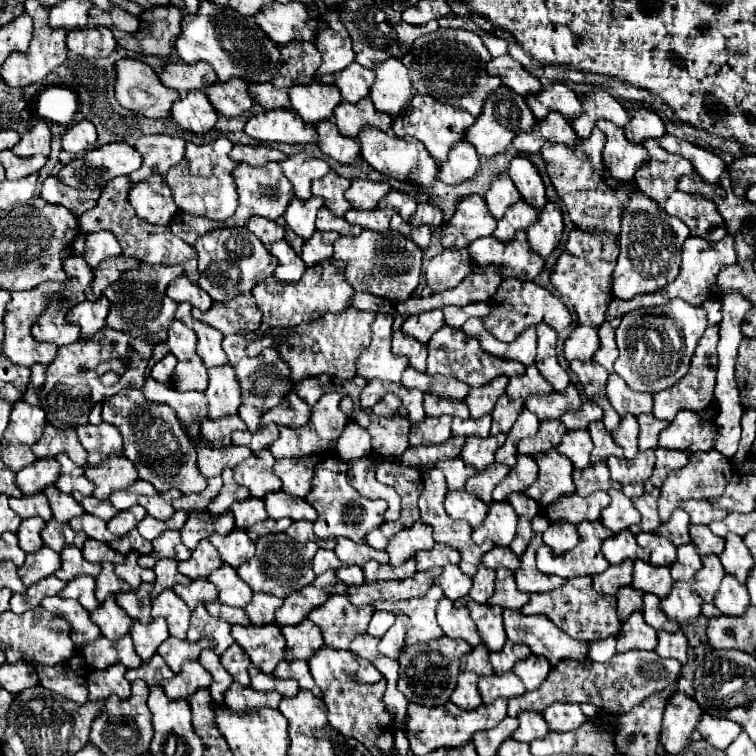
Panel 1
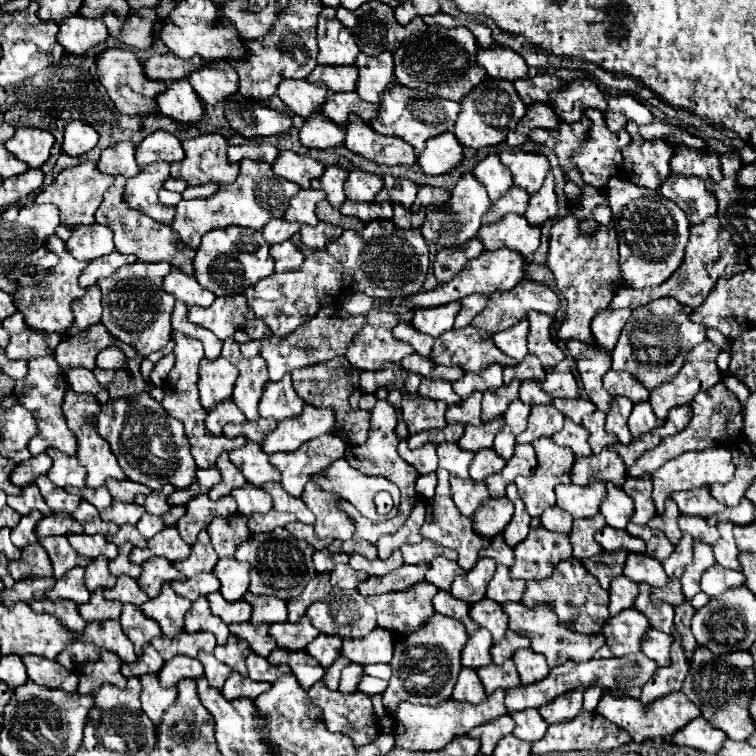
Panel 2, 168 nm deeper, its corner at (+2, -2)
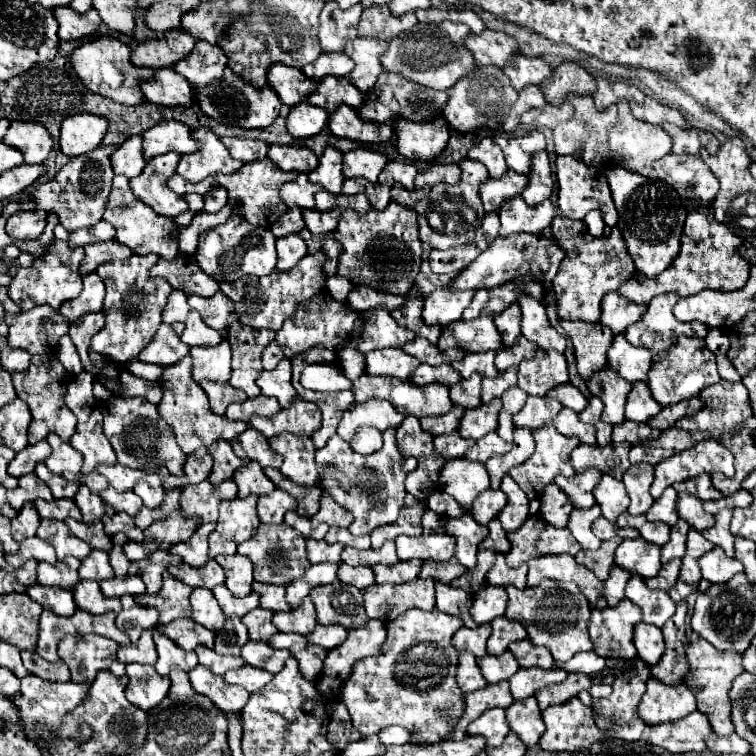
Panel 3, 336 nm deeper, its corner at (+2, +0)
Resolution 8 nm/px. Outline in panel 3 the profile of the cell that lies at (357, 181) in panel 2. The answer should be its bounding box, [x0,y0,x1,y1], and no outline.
[342,149,388,181]

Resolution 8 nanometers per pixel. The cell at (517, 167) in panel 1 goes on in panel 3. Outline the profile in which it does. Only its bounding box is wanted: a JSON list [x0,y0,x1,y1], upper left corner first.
[494,131,544,173]

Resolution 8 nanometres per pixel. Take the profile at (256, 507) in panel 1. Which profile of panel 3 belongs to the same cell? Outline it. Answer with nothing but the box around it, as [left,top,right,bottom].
[234,461,276,497]

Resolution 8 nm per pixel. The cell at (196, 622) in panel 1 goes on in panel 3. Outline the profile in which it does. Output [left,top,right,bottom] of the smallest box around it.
[190,589,224,633]

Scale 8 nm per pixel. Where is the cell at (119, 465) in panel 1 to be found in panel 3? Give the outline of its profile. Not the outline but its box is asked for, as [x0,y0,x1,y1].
[64,371,116,473]

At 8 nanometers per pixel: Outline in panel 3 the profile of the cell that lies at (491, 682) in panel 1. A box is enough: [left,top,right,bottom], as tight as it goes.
[478,651,518,683]

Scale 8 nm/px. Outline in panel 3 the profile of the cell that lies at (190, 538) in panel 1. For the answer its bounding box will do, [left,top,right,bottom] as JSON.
[180,481,236,523]

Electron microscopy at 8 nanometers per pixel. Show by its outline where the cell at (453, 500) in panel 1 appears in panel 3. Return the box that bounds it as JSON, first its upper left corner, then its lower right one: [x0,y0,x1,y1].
[440,459,490,511]

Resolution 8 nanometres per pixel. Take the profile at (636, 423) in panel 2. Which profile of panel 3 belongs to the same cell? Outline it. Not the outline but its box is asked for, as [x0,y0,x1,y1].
[626,383,660,423]

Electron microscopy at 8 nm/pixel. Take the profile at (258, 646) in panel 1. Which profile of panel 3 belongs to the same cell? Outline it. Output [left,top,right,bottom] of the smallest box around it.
[242,607,278,643]

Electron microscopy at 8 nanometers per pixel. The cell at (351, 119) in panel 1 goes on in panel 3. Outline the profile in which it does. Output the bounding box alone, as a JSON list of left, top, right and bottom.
[308,77,364,113]

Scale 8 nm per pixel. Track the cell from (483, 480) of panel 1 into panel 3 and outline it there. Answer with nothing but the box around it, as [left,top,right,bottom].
[464,433,512,463]

